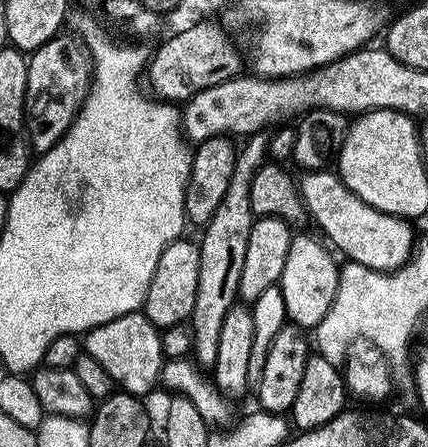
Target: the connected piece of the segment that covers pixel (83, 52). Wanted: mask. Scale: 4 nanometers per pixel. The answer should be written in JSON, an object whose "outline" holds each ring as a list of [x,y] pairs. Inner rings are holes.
{"outline":[[[59,33],[40,49],[29,52],[26,61],[26,129],[30,146],[41,153],[52,149],[76,121],[94,83],[94,61],[81,38]]]}

